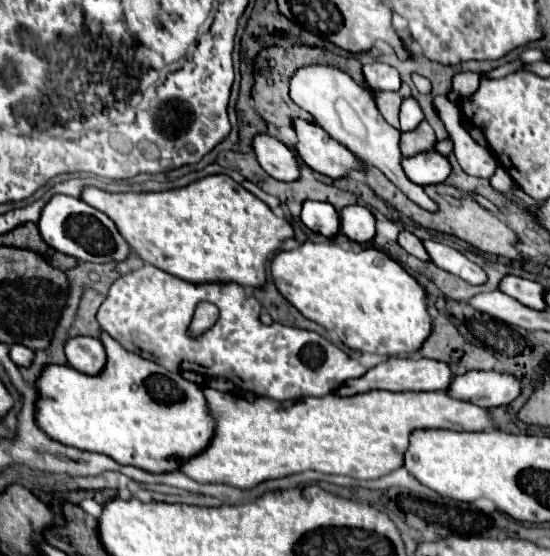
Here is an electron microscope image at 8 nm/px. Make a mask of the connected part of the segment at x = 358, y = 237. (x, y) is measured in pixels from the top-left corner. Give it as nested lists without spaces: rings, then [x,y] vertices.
[[[350,205],[350,207],[342,209],[340,215],[342,215],[342,231],[346,233],[348,239],[358,241],[358,243],[366,243],[374,237],[376,219],[366,207]]]

